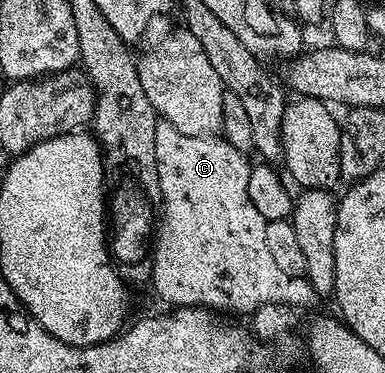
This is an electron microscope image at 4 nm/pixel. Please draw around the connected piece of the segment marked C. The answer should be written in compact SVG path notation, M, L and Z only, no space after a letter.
M157 121L154 138L154 156L155 166L158 169L158 180L160 190L160 202L164 208L164 226L156 234L156 241L152 250L152 286L155 294L166 304L167 307L195 307L205 306L216 308L226 308L236 312L251 313L260 308L263 304L278 304L294 308L310 308L317 303L321 303L322 297L318 294L313 284L304 276L294 276L283 273L275 264L275 259L271 257L270 250L267 249L266 243L266 226L267 221L262 218L262 214L255 209L254 204L249 198L247 183L249 182L251 161L249 157L237 151L229 145L224 139L216 136L194 136L182 134L171 126L167 121Z

